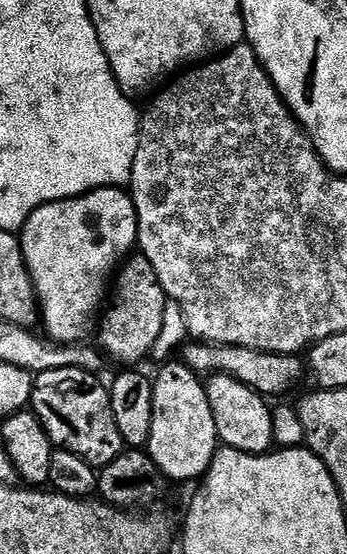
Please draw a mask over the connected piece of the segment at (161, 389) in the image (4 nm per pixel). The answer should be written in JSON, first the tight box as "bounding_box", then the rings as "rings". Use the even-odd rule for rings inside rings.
{"bounding_box":[147,363,219,482],"rings":[[[182,363],[173,364],[162,364],[157,377],[152,378],[153,414],[147,452],[168,480],[196,482],[204,478],[219,448],[215,415],[211,415],[202,378]]]}

